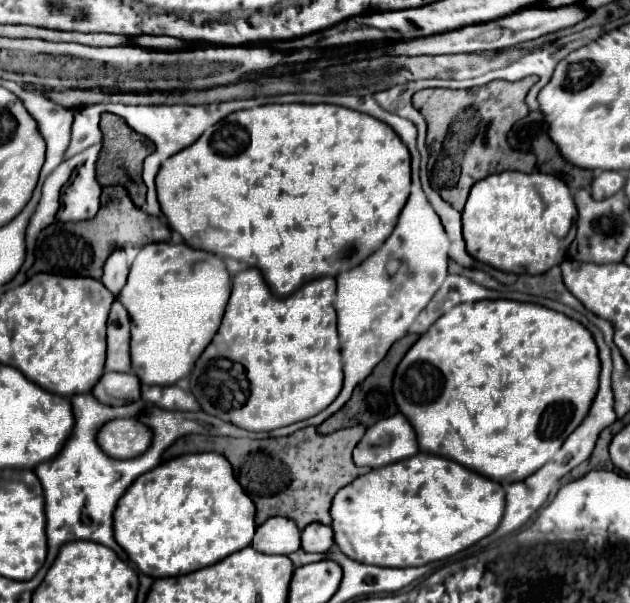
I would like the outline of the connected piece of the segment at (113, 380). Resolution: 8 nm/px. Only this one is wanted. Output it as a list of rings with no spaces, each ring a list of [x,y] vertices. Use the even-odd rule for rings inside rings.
[[[104,372],[92,394],[110,406],[122,406],[142,398],[142,384],[136,374],[112,374]]]

